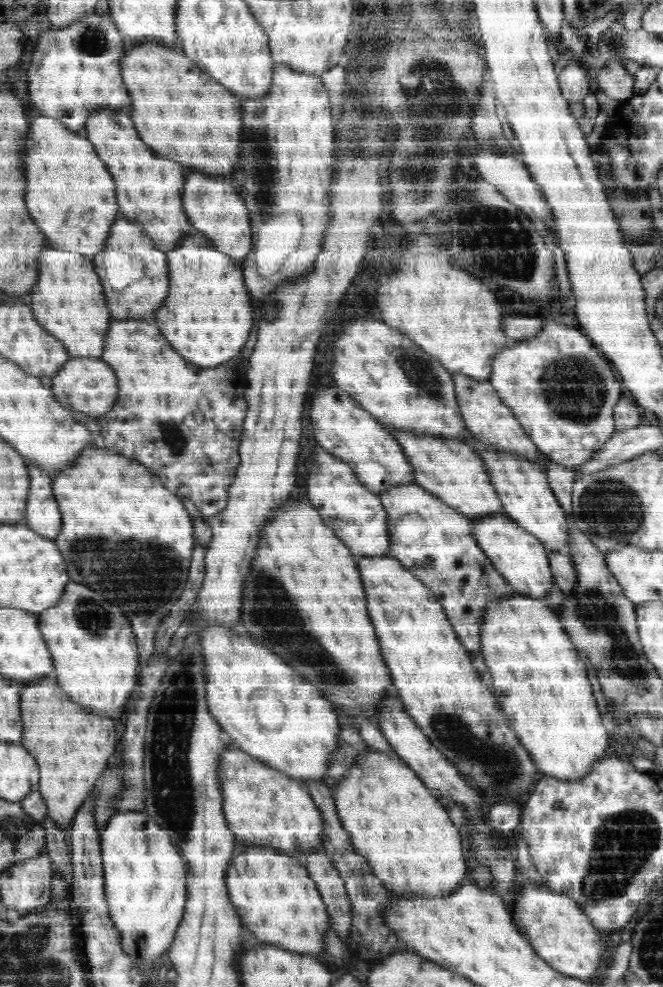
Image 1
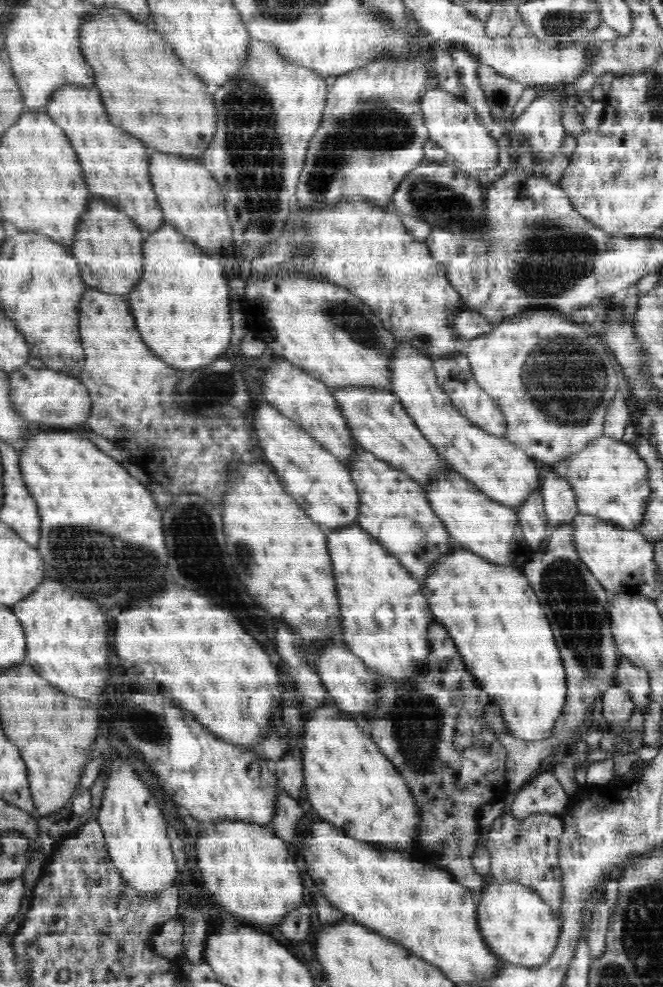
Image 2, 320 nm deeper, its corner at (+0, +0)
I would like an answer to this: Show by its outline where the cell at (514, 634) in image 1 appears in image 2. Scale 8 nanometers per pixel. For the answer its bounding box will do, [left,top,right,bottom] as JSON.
[419,549,567,741]

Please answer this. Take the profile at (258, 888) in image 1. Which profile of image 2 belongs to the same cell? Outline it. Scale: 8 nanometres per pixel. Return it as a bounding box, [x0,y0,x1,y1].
[196,819,304,926]

